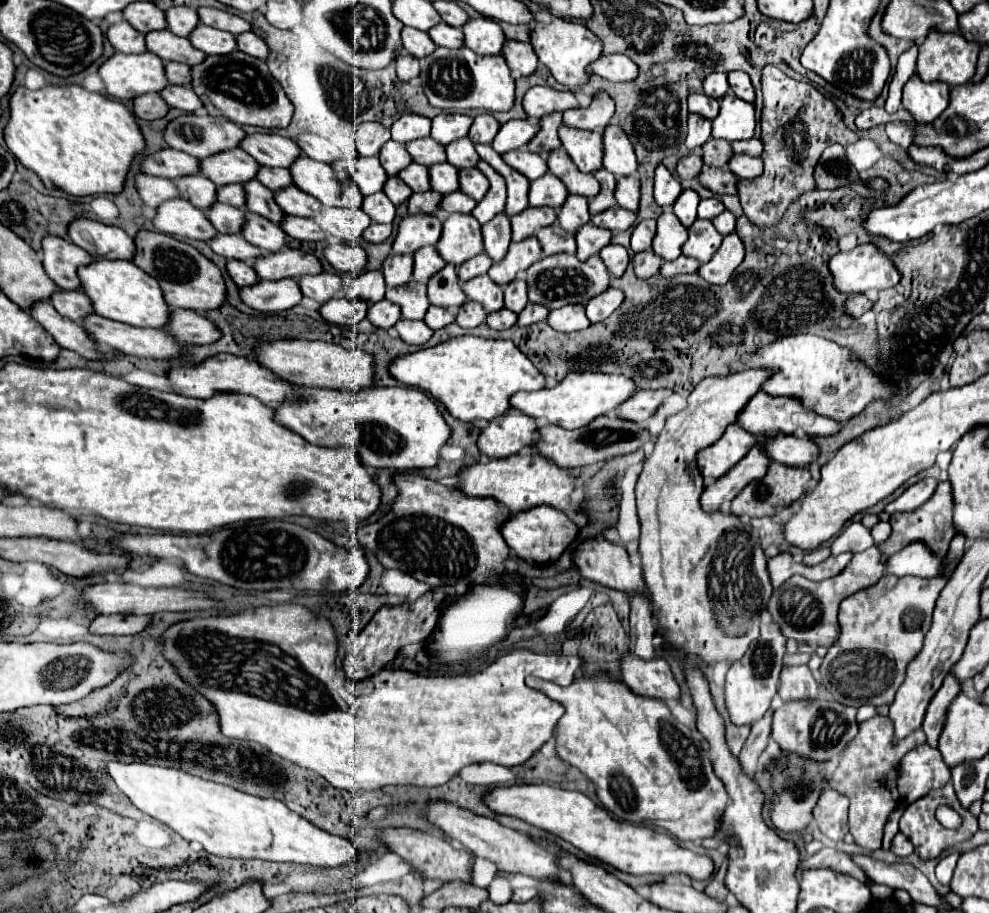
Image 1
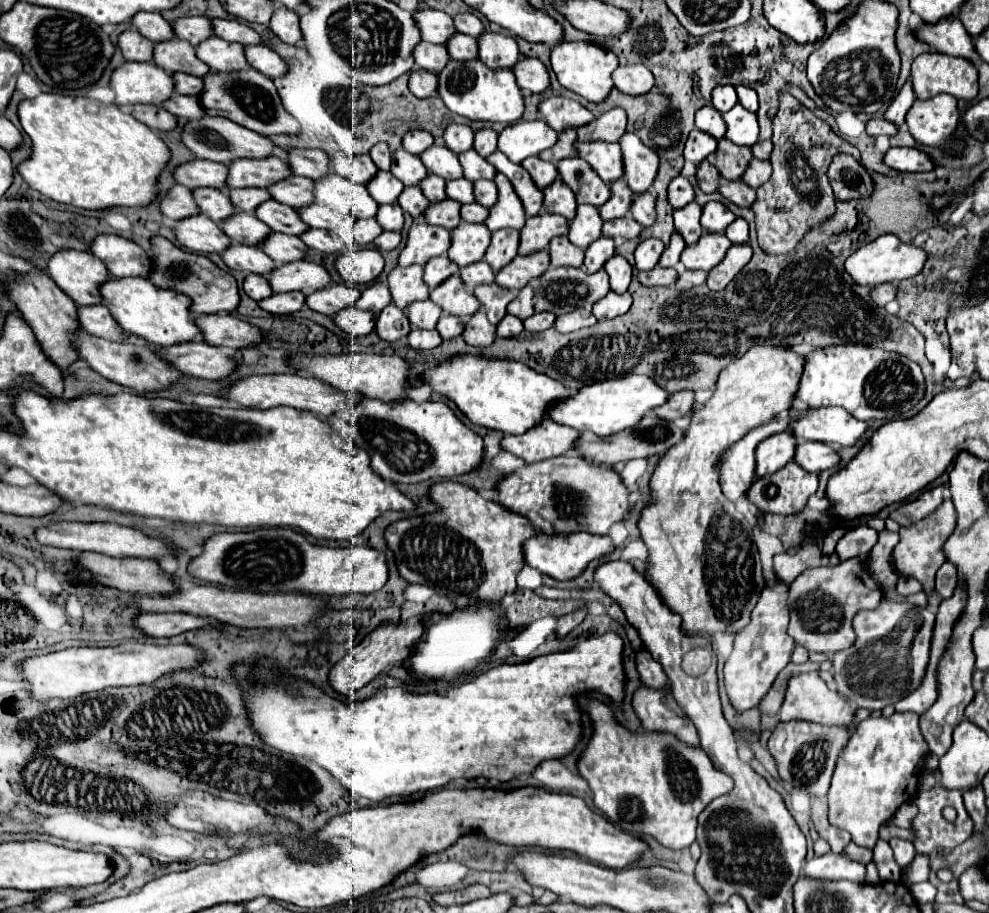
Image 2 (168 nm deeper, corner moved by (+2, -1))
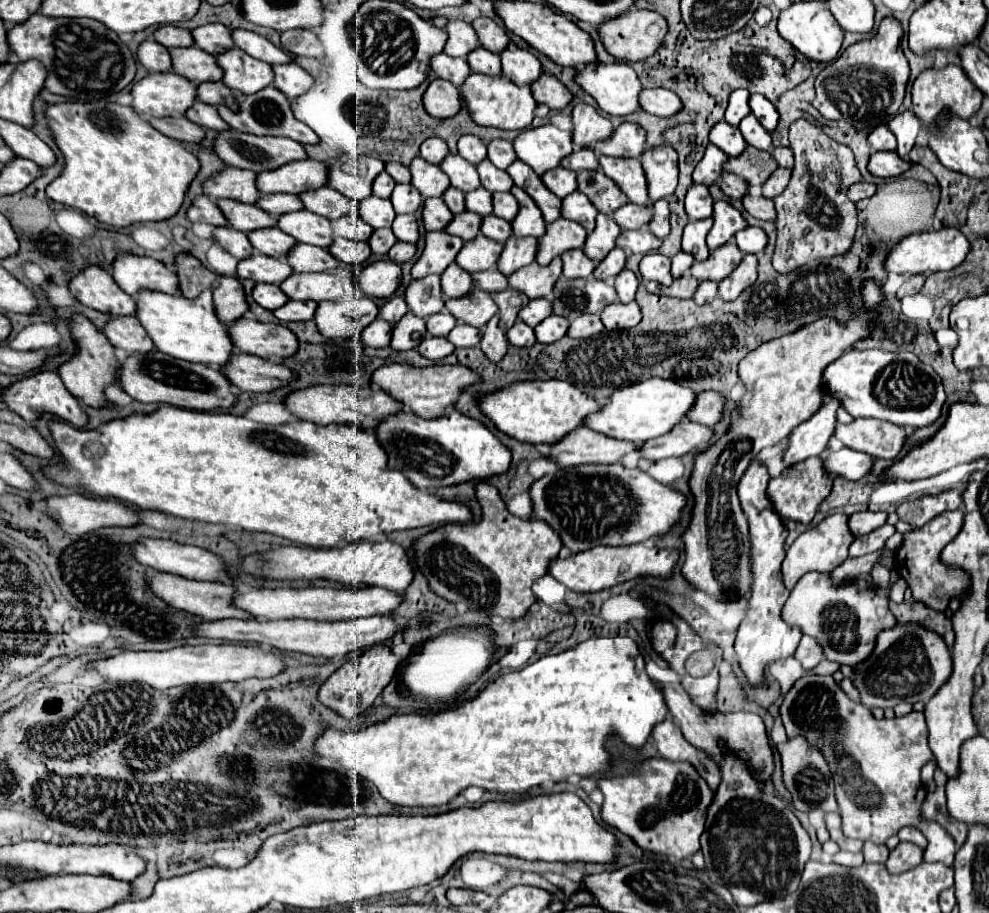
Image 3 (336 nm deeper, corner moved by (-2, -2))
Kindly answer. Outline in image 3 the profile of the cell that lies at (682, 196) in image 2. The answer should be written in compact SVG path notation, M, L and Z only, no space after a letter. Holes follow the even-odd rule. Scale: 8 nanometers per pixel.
M692 184L686 194L686 214L690 220L704 220L712 216L712 196L706 186Z

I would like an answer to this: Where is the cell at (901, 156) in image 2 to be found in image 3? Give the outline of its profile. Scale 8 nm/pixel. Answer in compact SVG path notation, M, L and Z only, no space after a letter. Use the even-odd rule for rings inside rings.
M874 152L870 154L868 172L878 178L898 178L910 168L910 162L902 160L896 152Z

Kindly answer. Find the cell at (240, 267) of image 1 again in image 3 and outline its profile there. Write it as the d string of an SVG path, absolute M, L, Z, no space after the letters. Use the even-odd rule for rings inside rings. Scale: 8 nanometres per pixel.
M256 284L252 296L266 310L276 310L288 302L288 296L276 284Z

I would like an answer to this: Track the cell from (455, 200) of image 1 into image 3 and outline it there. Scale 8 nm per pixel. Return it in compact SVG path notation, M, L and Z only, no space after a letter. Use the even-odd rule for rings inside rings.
M490 214L488 218L484 218L482 222L482 234L490 240L496 240L500 244L506 244L506 240L512 236L512 226L510 222L496 218L494 214Z

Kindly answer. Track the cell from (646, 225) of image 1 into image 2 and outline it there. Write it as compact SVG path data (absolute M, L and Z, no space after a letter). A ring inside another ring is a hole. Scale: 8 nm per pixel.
M648 237L648 239L640 241L638 247L636 247L636 251L634 251L636 269L638 271L652 269L658 263L662 251L664 251L664 243L660 239L656 239L656 237Z

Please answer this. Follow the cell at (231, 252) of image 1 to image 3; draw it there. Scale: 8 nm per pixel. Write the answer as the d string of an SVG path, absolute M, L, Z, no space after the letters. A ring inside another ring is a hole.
M254 254L254 258L238 262L238 278L250 278L254 282L280 284L288 278L288 274L292 274L288 262L264 254Z

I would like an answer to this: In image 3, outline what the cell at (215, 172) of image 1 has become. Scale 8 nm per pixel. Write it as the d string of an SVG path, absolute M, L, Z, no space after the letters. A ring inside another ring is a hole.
M318 160L292 162L280 170L258 174L256 184L262 194L302 194L328 184L328 164Z

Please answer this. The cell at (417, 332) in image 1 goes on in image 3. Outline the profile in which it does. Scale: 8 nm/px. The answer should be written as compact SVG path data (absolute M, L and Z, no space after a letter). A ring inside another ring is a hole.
M428 336L428 338L424 338L424 342L420 344L420 354L422 354L424 358L428 358L428 360L434 360L434 362L450 356L454 350L456 350L454 344L448 342L446 338L432 338L432 336Z

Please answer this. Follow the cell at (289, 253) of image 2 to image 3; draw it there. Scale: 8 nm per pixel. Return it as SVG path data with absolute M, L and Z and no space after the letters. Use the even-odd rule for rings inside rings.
M298 244L288 254L288 264L294 272L330 272L338 266L338 260L326 248Z

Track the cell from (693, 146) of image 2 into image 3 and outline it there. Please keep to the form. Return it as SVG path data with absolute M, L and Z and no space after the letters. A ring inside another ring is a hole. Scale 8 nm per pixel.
M708 144L704 158L700 160L700 164L694 170L694 182L704 184L704 186L716 184L722 176L722 166L726 160L728 160L728 156L724 152L720 152L720 150L716 150L716 146Z

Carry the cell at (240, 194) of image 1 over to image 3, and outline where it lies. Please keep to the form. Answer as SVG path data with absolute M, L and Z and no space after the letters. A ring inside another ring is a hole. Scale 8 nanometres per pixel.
M264 194L260 196L258 204L262 210L274 214L274 216L282 216L282 214L288 214L288 212L300 212L304 210L304 204L298 196L294 194Z

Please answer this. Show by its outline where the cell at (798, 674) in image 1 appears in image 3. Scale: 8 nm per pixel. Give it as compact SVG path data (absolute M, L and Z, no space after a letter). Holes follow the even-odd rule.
M808 674L796 680L796 684L786 692L782 706L780 706L780 718L786 728L788 738L804 736L812 746L818 746L822 750L832 770L832 778L836 786L836 800L842 810L842 822L844 822L842 830L848 838L884 844L902 826L916 826L928 841L924 861L944 862L946 866L952 866L954 854L958 850L954 838L938 822L922 818L922 802L926 798L926 788L922 786L922 780L920 780L920 768L932 758L932 752L928 746L928 728L926 728L922 712L910 712L894 720L886 720L886 718L876 720L866 706L852 702L848 698L842 692L842 688L834 682L832 676Z

